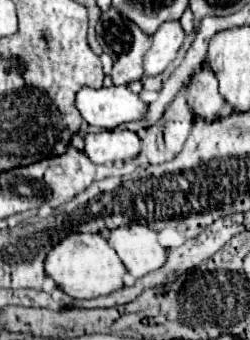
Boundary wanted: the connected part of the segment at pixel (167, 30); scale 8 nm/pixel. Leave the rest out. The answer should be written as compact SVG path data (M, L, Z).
M167 21L161 29L151 37L151 49L145 55L143 71L145 75L159 75L167 69L167 65L175 59L179 47L183 45L185 33L179 21Z

